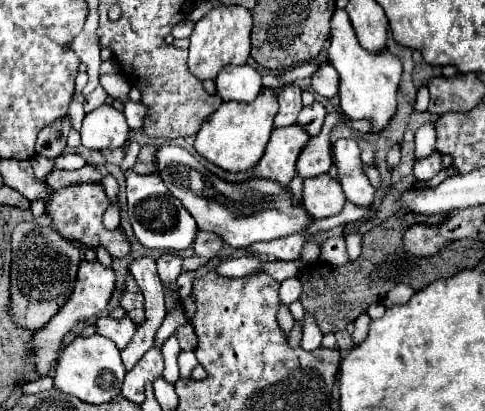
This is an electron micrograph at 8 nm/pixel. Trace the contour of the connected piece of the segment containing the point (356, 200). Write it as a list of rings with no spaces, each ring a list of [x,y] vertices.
[[[336,140],[334,148],[334,166],[348,202],[356,206],[370,206],[374,202],[374,186],[364,174],[360,160],[360,148],[354,140]]]

